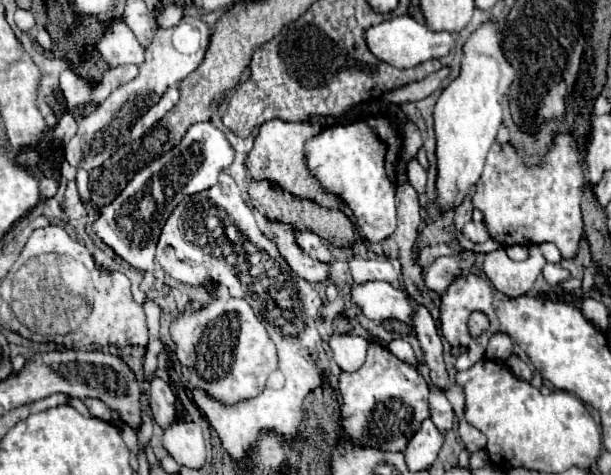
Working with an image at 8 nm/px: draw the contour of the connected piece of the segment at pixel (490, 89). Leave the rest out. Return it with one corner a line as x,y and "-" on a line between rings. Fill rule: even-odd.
488,23
476,29
466,45
460,75
442,91
434,107
434,133
436,133
436,205
440,213
462,205
470,189
478,183
486,155
496,141
502,123
502,105
506,89
514,81
514,69
502,57
502,25

